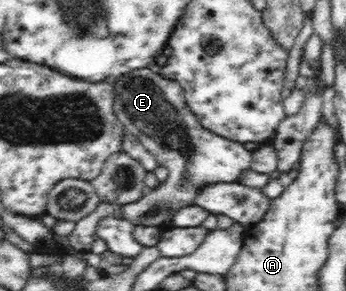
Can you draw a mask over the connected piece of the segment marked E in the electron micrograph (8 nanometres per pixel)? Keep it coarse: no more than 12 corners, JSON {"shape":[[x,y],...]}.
{"shape":[[147,68],[115,80],[115,116],[168,169],[121,207],[163,224],[235,182],[253,146],[202,127],[183,88]]}

